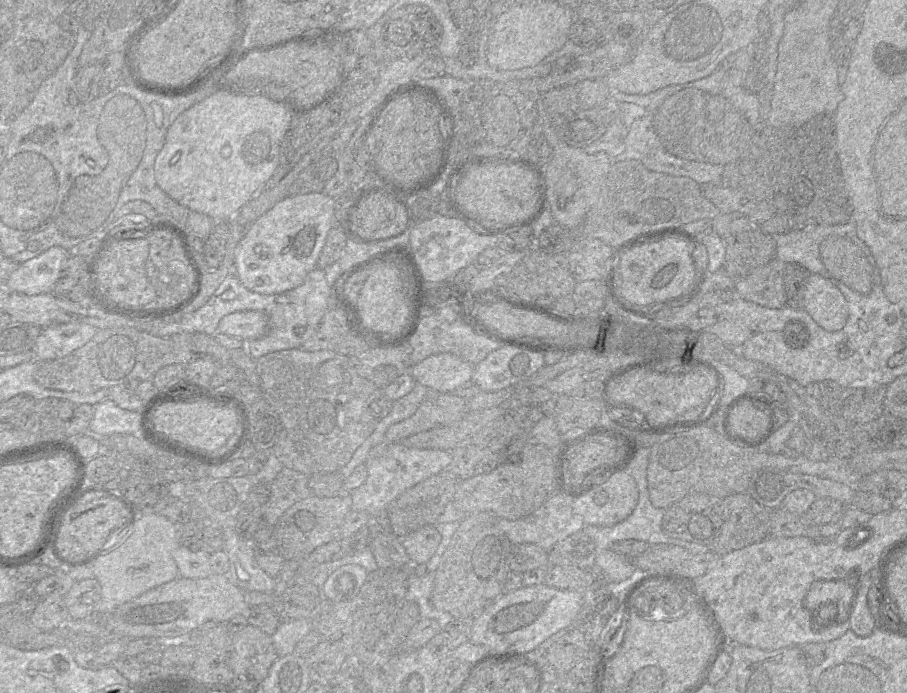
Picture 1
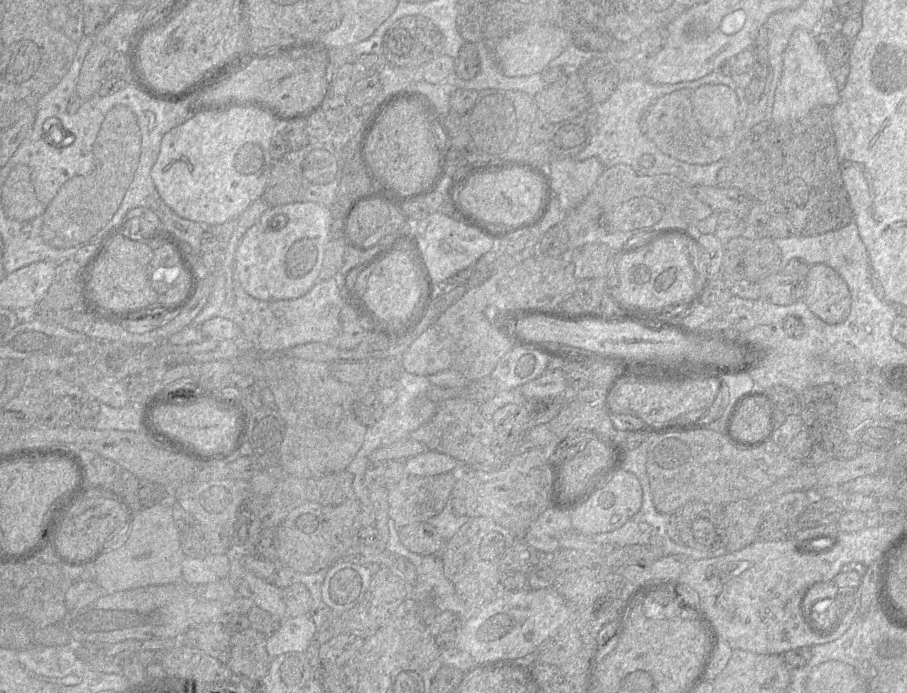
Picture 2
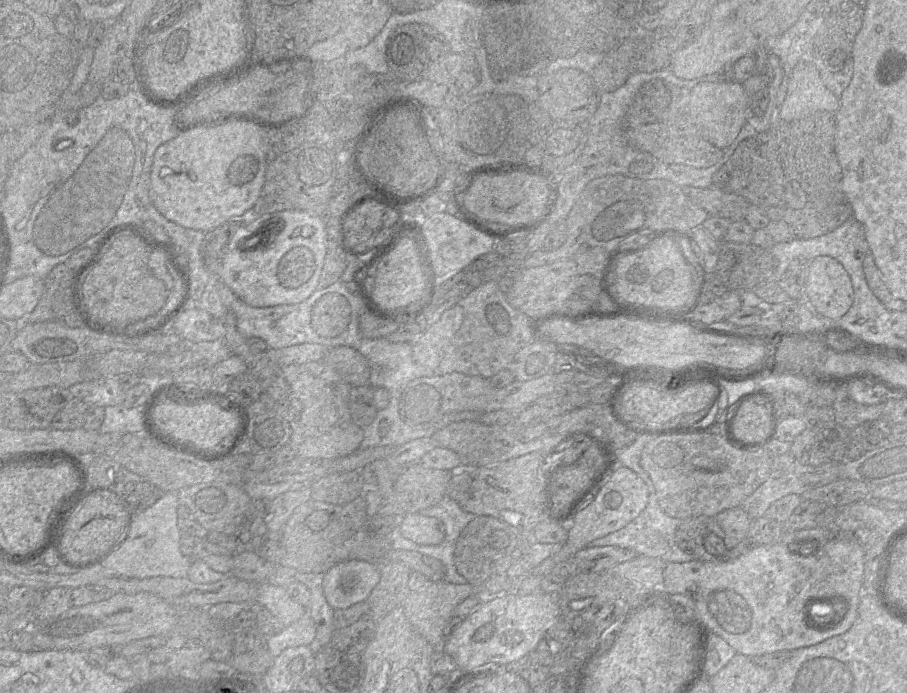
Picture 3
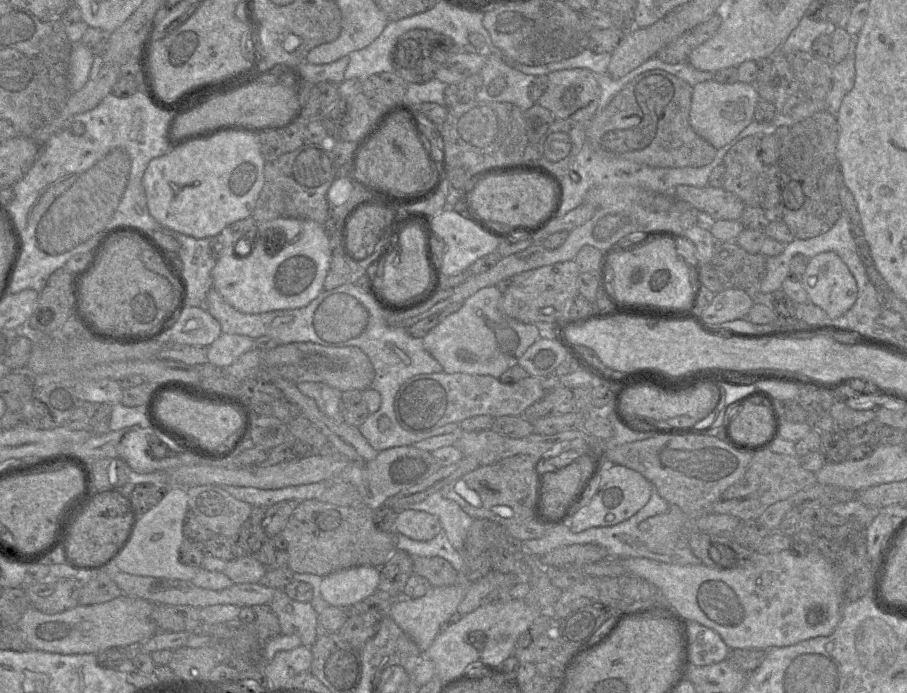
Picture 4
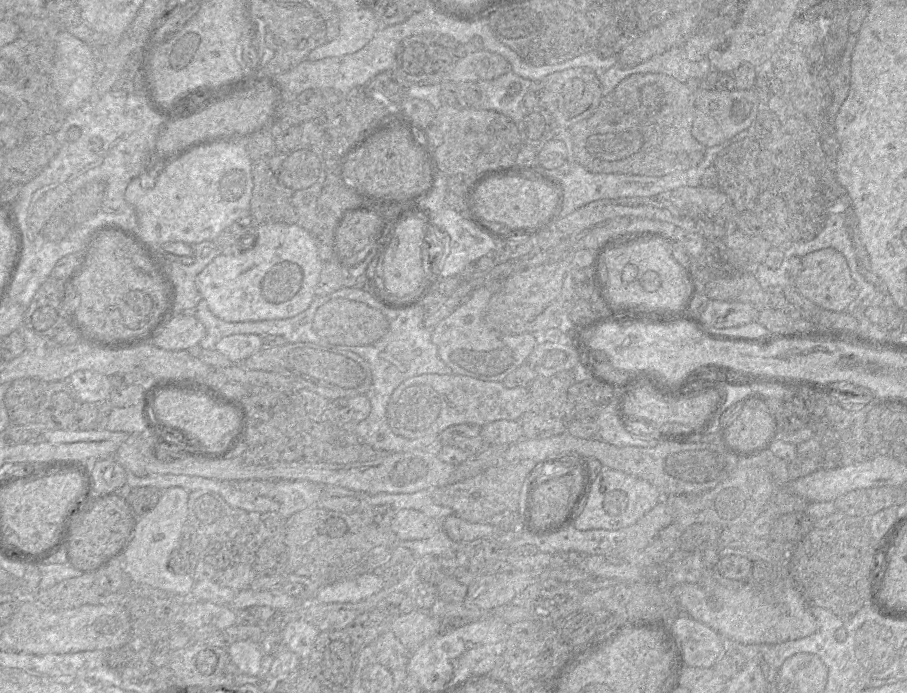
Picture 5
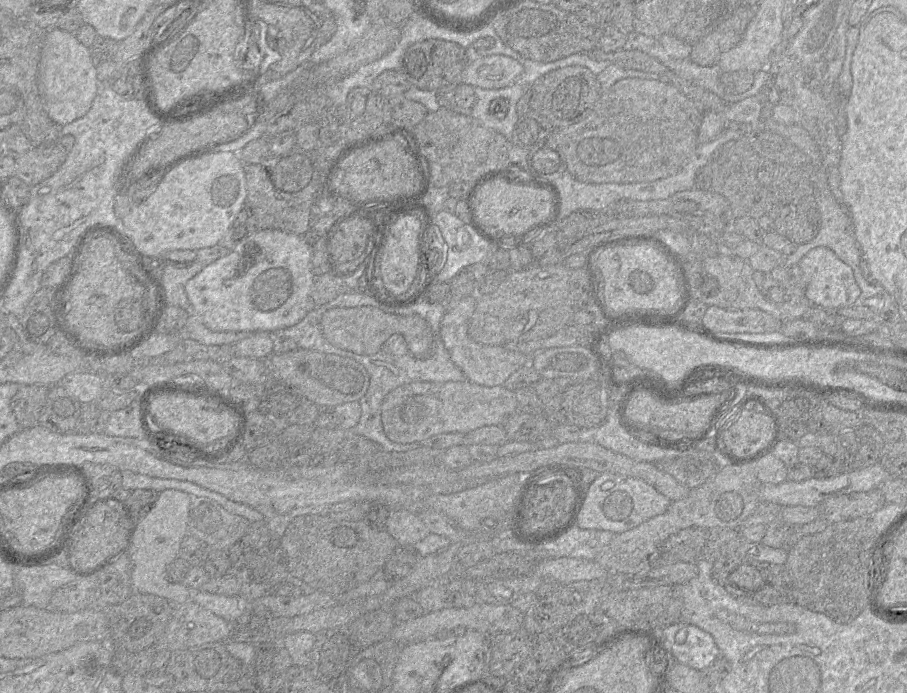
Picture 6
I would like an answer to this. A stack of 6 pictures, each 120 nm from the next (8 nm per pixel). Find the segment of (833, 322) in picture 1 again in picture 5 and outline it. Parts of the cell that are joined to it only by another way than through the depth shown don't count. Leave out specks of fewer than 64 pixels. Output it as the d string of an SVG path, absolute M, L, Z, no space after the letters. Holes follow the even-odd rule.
M824 248L802 257L802 269L795 280L800 294L820 309L835 312L850 310L859 294L859 286L851 276L845 257L833 248Z

